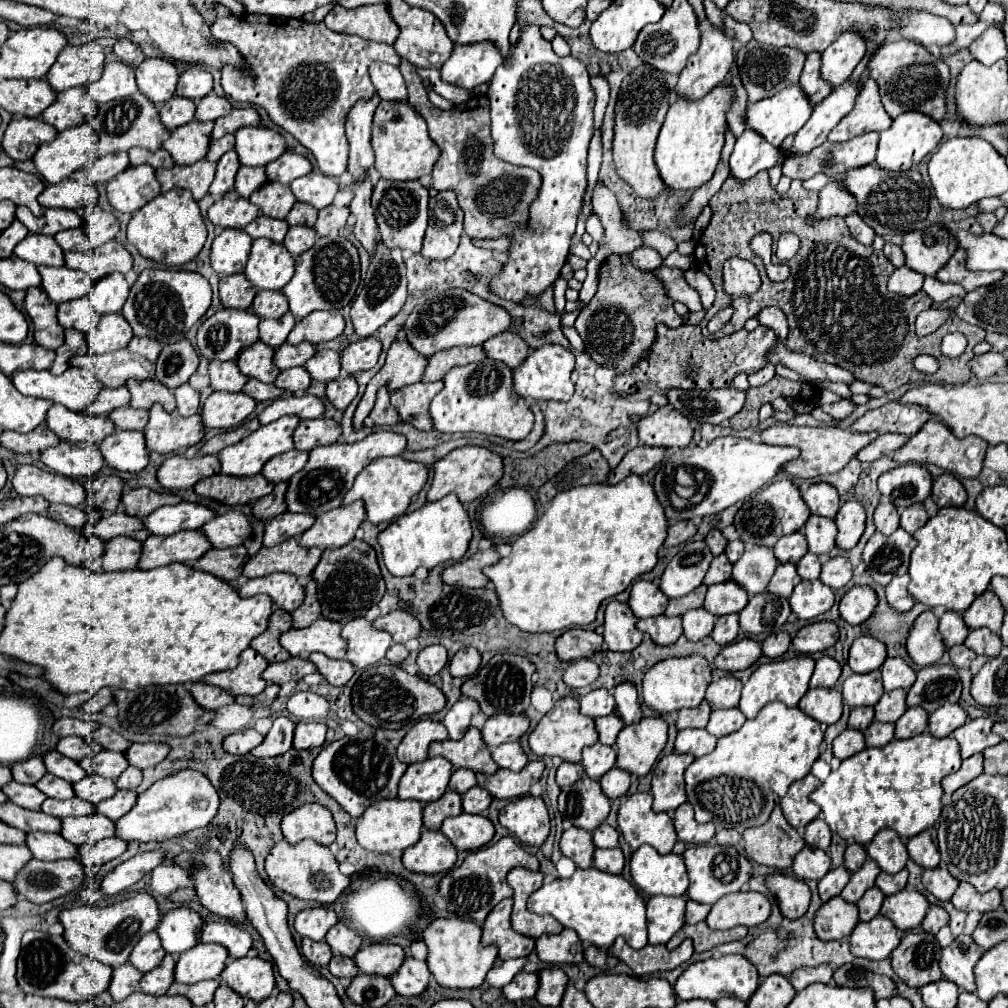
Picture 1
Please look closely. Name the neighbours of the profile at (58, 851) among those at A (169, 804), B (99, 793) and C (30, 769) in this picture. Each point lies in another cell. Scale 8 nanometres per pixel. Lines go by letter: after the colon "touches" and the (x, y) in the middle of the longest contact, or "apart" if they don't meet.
A: apart
B: apart
C: apart

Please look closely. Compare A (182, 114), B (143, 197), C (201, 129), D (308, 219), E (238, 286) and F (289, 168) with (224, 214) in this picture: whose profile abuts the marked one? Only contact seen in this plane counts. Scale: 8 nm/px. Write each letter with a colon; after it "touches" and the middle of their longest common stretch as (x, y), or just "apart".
A: apart
B: apart
C: apart
D: apart
E: apart
F: apart

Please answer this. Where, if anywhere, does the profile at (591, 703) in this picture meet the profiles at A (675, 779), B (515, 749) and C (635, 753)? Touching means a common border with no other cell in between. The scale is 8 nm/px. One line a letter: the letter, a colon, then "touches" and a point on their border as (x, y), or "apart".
A: apart
B: apart
C: apart

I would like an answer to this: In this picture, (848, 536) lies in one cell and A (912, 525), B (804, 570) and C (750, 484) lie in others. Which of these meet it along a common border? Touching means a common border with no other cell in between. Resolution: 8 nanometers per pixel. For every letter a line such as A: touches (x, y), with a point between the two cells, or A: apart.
A: apart
B: apart
C: apart

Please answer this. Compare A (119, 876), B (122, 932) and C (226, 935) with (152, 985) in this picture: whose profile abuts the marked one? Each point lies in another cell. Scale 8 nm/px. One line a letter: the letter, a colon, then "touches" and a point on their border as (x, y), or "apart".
A: apart
B: apart
C: apart

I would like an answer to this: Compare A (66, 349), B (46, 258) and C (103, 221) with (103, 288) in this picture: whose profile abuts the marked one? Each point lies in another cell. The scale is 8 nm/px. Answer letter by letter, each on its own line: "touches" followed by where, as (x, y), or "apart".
A: apart
B: apart
C: apart

